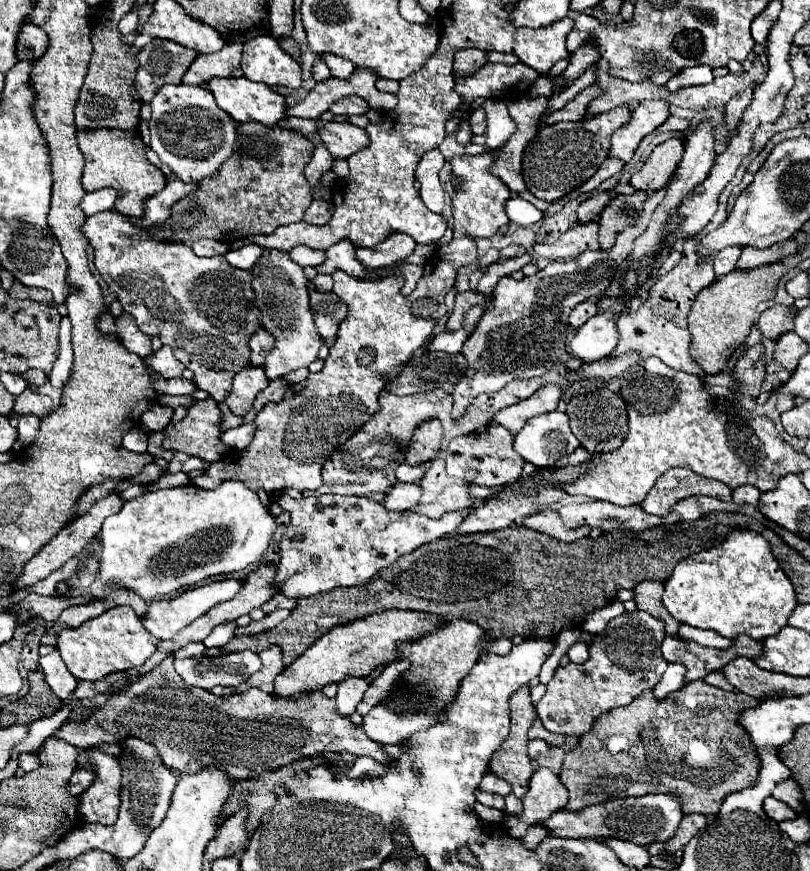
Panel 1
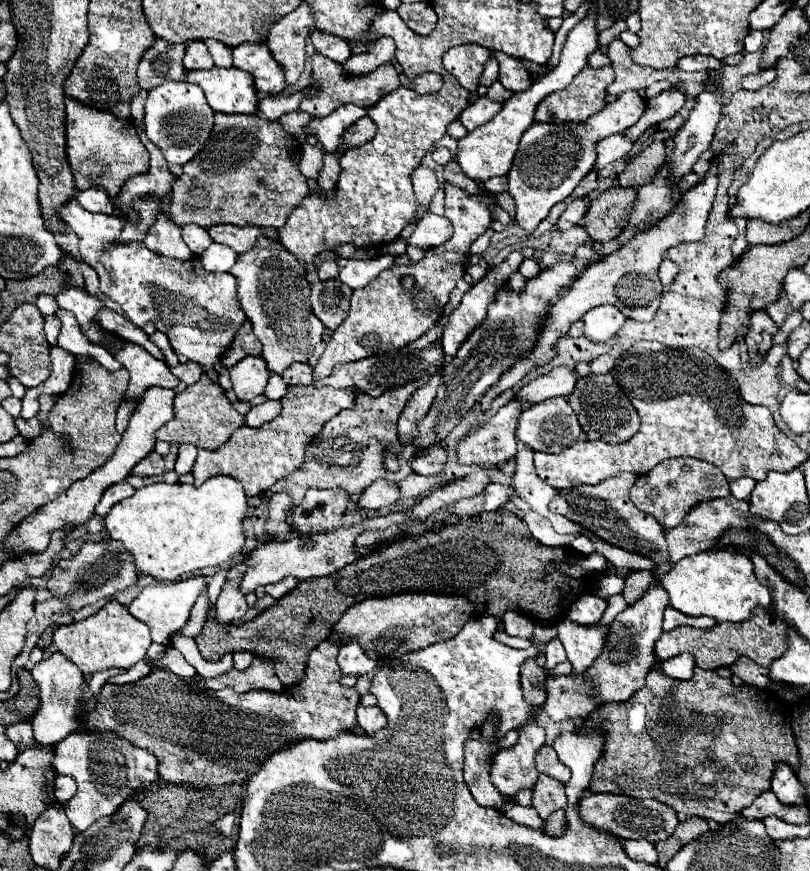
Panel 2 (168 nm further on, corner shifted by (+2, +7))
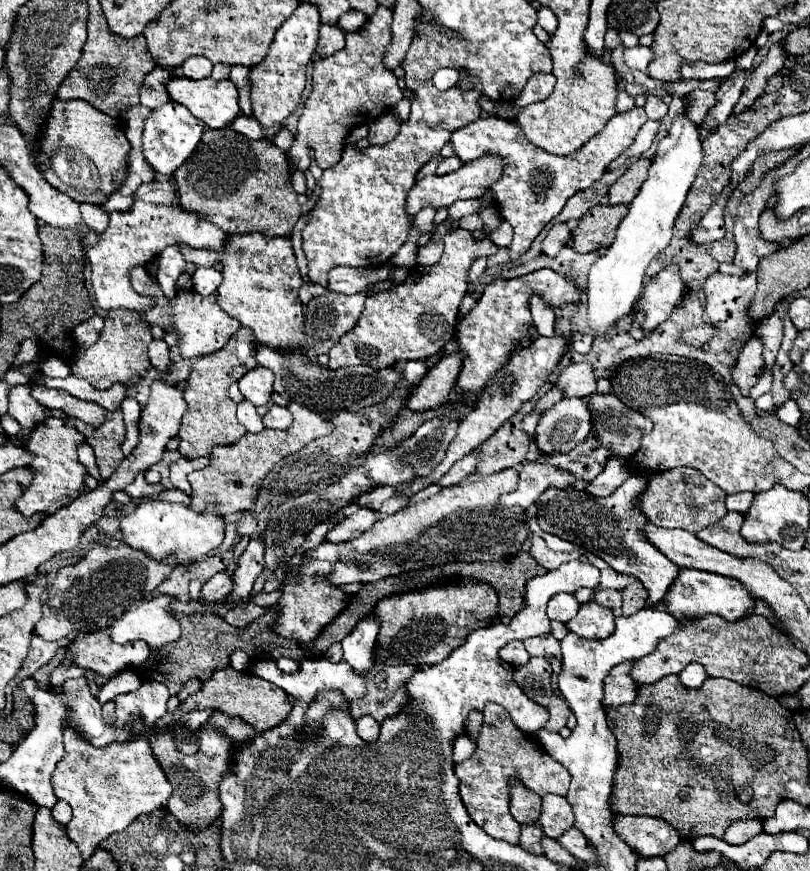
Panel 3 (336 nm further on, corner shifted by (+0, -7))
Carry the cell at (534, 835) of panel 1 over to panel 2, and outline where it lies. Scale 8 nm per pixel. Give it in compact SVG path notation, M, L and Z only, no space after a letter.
M556 810L544 824L544 832L550 836L562 836L566 832L566 816L564 810Z

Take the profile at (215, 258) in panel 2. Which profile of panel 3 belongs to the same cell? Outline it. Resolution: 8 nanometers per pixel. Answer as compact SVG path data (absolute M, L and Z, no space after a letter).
M200 266L200 268L196 268L196 272L192 276L192 286L200 294L208 296L208 294L214 294L218 290L222 278L224 278L222 272L216 270L214 266Z

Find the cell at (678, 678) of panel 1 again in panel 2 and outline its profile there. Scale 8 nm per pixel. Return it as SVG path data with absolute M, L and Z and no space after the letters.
M684 652L684 654L678 654L678 656L662 662L660 666L662 666L664 674L668 674L668 676L672 676L672 678L690 680L696 662L694 662L694 656L692 656L690 652Z

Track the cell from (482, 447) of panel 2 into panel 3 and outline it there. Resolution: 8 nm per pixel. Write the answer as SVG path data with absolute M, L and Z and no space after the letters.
M556 386L548 392L548 394L544 394L538 402L536 402L536 406L534 406L534 412L546 412L546 410L550 410L556 402L560 402L562 400L562 394L556 390Z

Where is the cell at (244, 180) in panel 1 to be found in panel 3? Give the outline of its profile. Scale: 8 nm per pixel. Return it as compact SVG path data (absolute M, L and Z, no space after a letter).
M208 130L196 154L174 174L184 202L196 202L196 214L216 224L228 236L260 232L264 236L288 236L300 220L302 208L290 184L286 152L272 140L250 140L234 130Z

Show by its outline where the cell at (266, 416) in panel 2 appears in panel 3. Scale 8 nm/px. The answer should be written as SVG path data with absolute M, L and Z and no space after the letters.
M272 406L266 416L264 416L264 426L266 428L276 428L276 430L286 430L292 424L292 414L282 408L282 406Z

